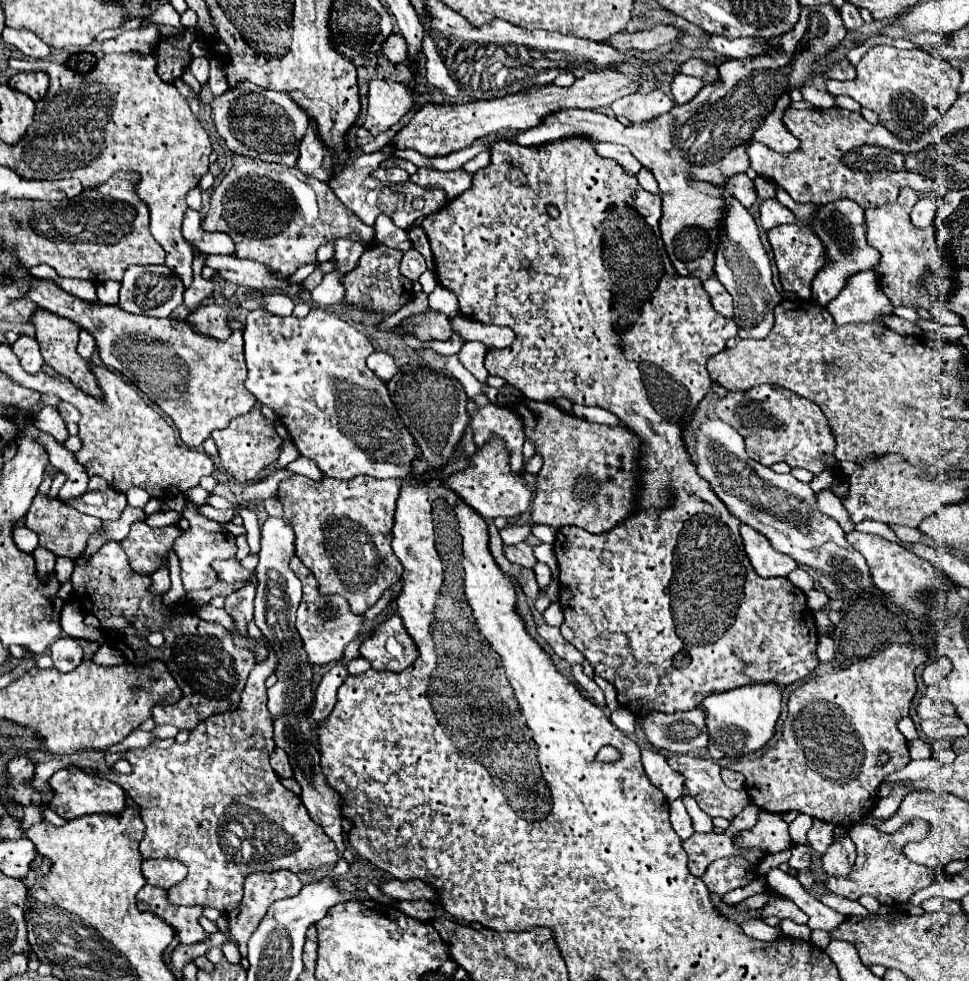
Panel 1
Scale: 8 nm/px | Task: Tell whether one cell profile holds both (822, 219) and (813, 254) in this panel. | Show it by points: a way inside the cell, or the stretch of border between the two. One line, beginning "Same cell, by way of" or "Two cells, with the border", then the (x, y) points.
Two cells, with the border (809, 226), (815, 233), (815, 236), (821, 241), (821, 244), (823, 244), (826, 254), (825, 265), (813, 278), (812, 299)

